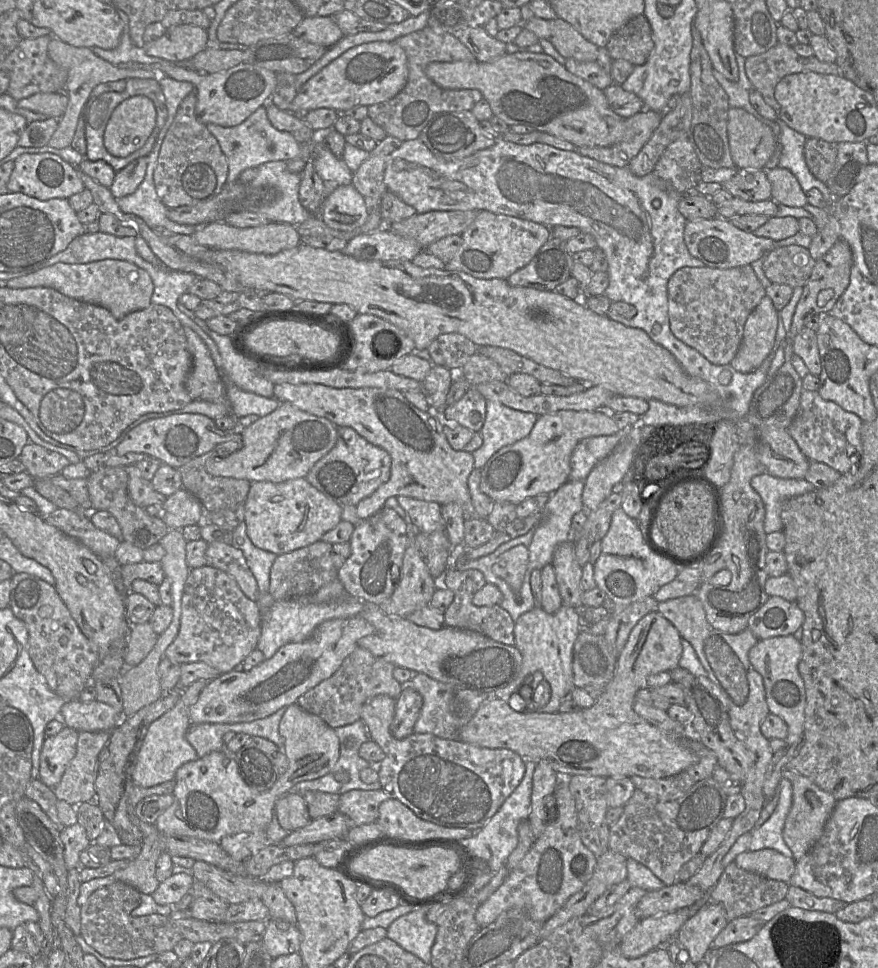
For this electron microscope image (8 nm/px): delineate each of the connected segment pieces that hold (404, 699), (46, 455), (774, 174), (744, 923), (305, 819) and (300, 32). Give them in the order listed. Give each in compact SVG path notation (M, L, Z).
M404 685L396 699L395 715L390 732L396 739L403 739L414 733L414 727L423 705L421 694L409 685Z
M29 442L23 448L18 460L23 464L25 472L34 479L50 478L60 474L70 464L63 455L52 452Z
M776 167L766 170L766 174L771 184L771 199L778 205L799 208L808 204L806 193L790 170Z
M750 915L731 920L712 942L711 949L722 948L731 944L745 942L753 938L766 922Z
M288 792L275 803L280 825L288 832L300 829L311 821L307 804L300 793Z
M332 16L304 17L293 34L307 42L323 46L327 50L344 36Z

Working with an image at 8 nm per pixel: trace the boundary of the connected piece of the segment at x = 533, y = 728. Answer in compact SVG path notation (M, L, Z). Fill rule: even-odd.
M650 612L645 615L631 630L629 638L623 650L620 652L617 660L617 665L615 669L615 675L611 682L607 685L604 691L596 698L595 704L589 708L583 708L576 712L556 712L556 713L543 713L543 712L519 712L514 710L507 702L495 698L491 699L489 702L484 703L472 717L472 719L461 729L458 740L473 744L483 748L490 749L510 749L522 758L538 762L542 759L549 760L553 763L554 769L562 775L562 777L574 776L574 775L585 775L585 776L602 776L605 778L622 778L622 777L632 777L641 776L645 778L661 779L669 776L676 775L684 770L686 770L691 765L699 761L699 757L686 748L684 745L680 744L680 736L685 734L671 734L660 729L656 724L648 721L646 718L637 714L633 709L633 704L635 702L636 693L642 687L646 686L646 680L650 675L657 674L659 672L668 671L679 667L679 660L682 654L682 637L678 630L660 613Z

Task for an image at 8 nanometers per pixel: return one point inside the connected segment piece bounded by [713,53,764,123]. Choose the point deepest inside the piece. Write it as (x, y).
(738, 92)

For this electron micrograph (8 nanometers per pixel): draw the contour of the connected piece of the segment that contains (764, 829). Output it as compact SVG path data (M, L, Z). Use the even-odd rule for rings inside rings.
M782 778L779 784L780 796L778 804L768 820L759 828L753 829L749 851L774 849L786 857L793 857L793 853L783 839L785 820L792 806L792 783Z

